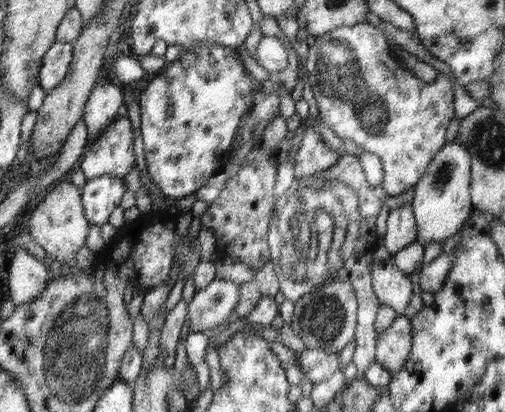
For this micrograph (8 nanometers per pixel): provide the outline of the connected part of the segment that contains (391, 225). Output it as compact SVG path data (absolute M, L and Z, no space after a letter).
M404 198L403 200L405 202L391 209L387 217L387 230L383 245L391 255L407 248L417 239L416 217L412 210L412 204Z

